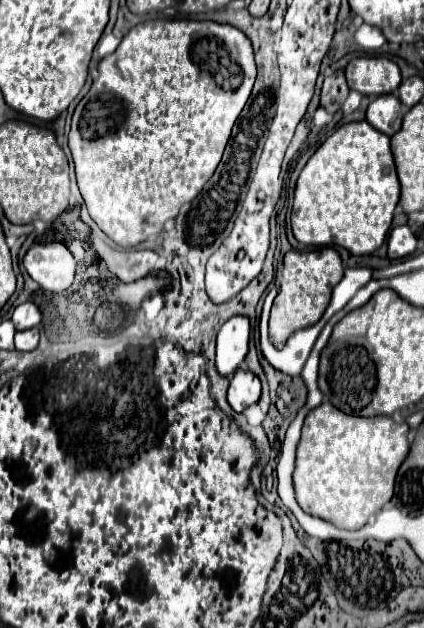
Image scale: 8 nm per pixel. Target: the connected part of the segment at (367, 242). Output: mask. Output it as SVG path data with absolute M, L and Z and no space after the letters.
M366 120L340 126L302 168L292 206L294 238L308 246L344 246L362 256L378 250L392 224L400 198L390 138Z

